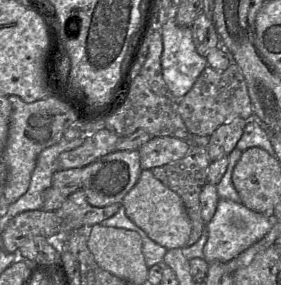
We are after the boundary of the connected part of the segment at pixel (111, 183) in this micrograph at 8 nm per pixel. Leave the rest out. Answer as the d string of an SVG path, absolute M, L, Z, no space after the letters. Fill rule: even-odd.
M138 150L114 151L83 168L87 201L95 207L120 203L141 175Z

